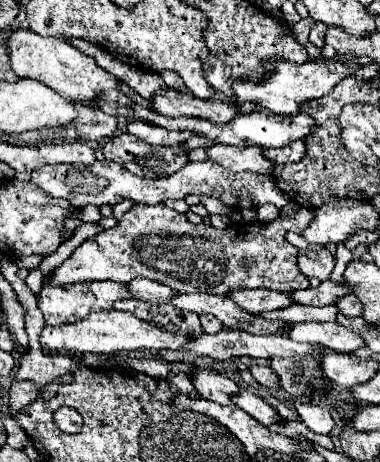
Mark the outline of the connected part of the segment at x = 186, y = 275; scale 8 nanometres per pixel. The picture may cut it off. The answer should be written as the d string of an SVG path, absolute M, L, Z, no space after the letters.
M134 204L114 228L102 230L94 238L84 240L74 254L54 270L54 276L48 280L48 284L54 286L92 280L114 280L128 284L142 276L164 282L182 294L206 292L226 296L240 288L294 292L308 288L310 282L296 264L300 250L286 240L286 234L292 230L302 234L312 220L314 212L300 208L290 218L278 216L270 224L240 222L218 230L206 224L194 226L184 214L170 210L164 204Z

